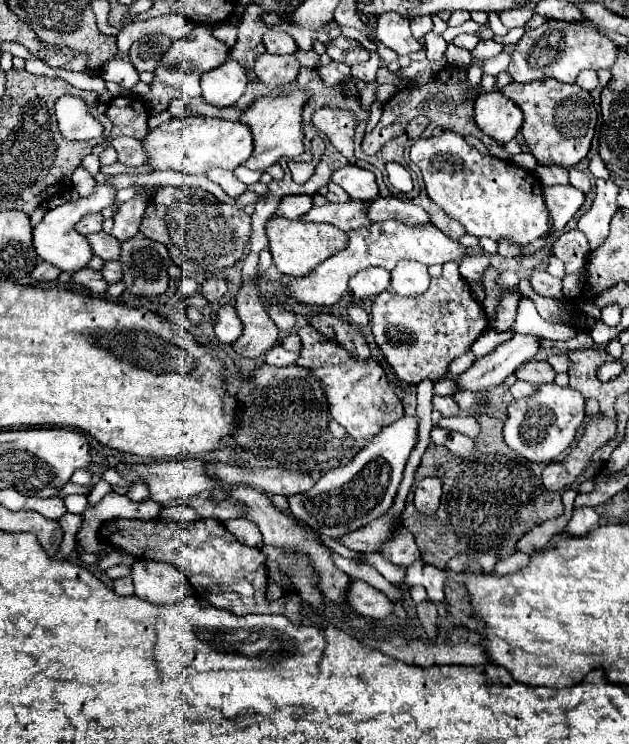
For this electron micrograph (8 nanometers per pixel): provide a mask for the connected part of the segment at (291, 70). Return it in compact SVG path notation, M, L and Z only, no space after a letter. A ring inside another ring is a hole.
M264 53L254 65L258 79L270 89L282 89L292 83L300 73L300 63L294 55L270 55Z

